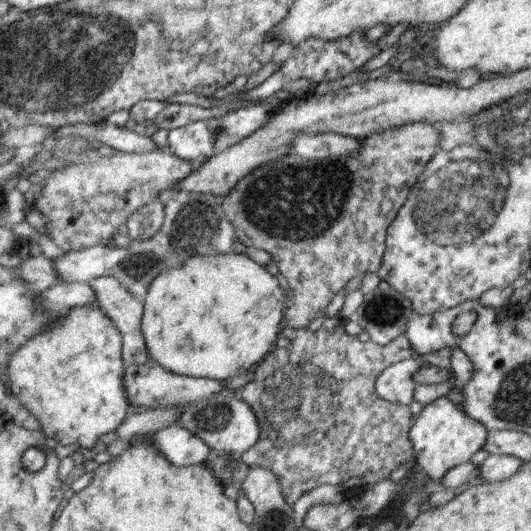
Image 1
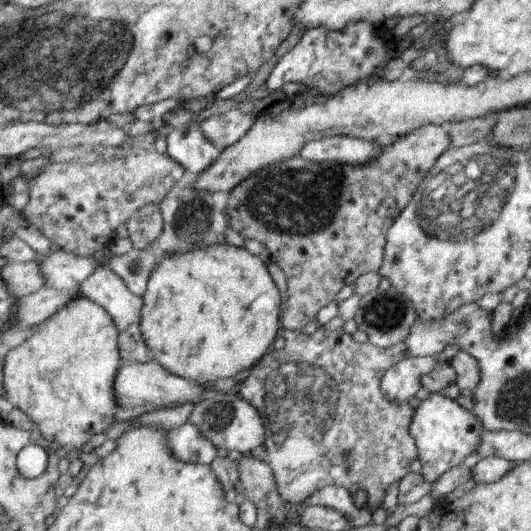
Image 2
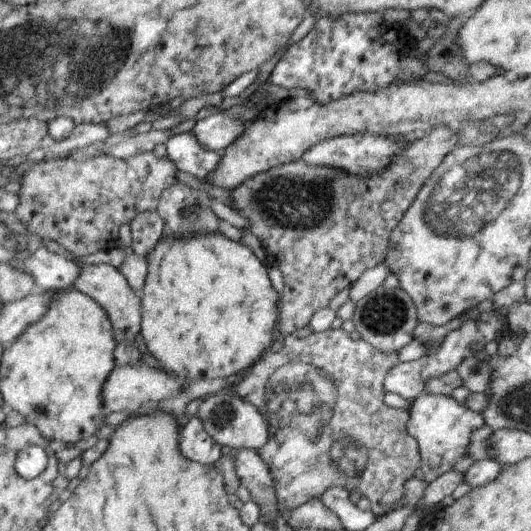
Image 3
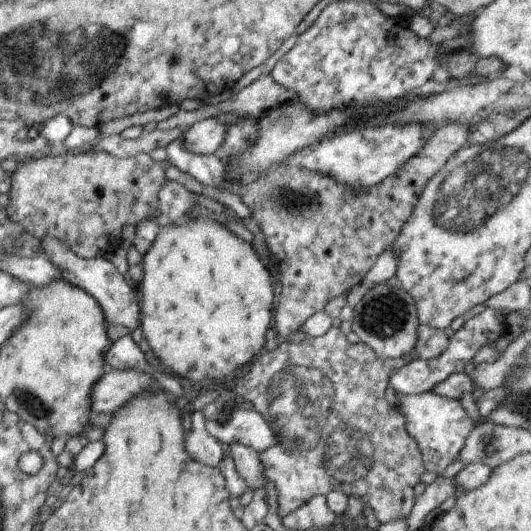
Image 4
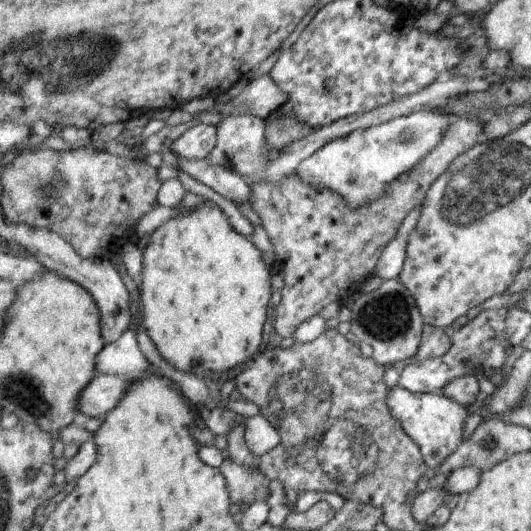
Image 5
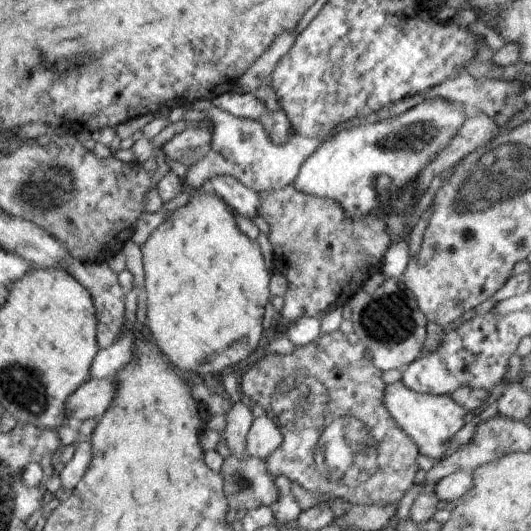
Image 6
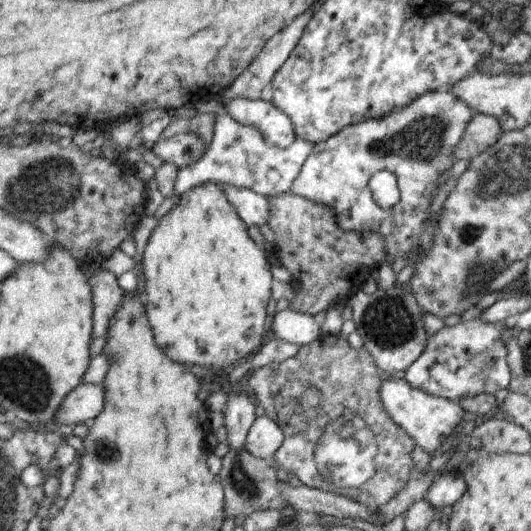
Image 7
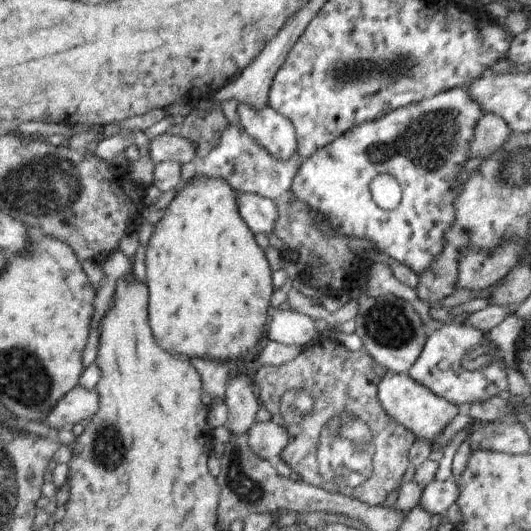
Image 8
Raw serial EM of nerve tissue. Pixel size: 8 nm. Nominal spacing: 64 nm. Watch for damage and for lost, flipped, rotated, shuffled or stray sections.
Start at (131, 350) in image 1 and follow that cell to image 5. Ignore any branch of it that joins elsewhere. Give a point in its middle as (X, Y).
(100, 278)

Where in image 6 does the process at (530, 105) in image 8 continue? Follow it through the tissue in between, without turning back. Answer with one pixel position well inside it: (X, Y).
(241, 148)

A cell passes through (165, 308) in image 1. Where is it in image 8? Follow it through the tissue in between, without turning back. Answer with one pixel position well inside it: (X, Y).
(210, 287)

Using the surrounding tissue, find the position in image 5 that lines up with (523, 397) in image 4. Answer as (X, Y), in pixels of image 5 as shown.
(523, 397)

